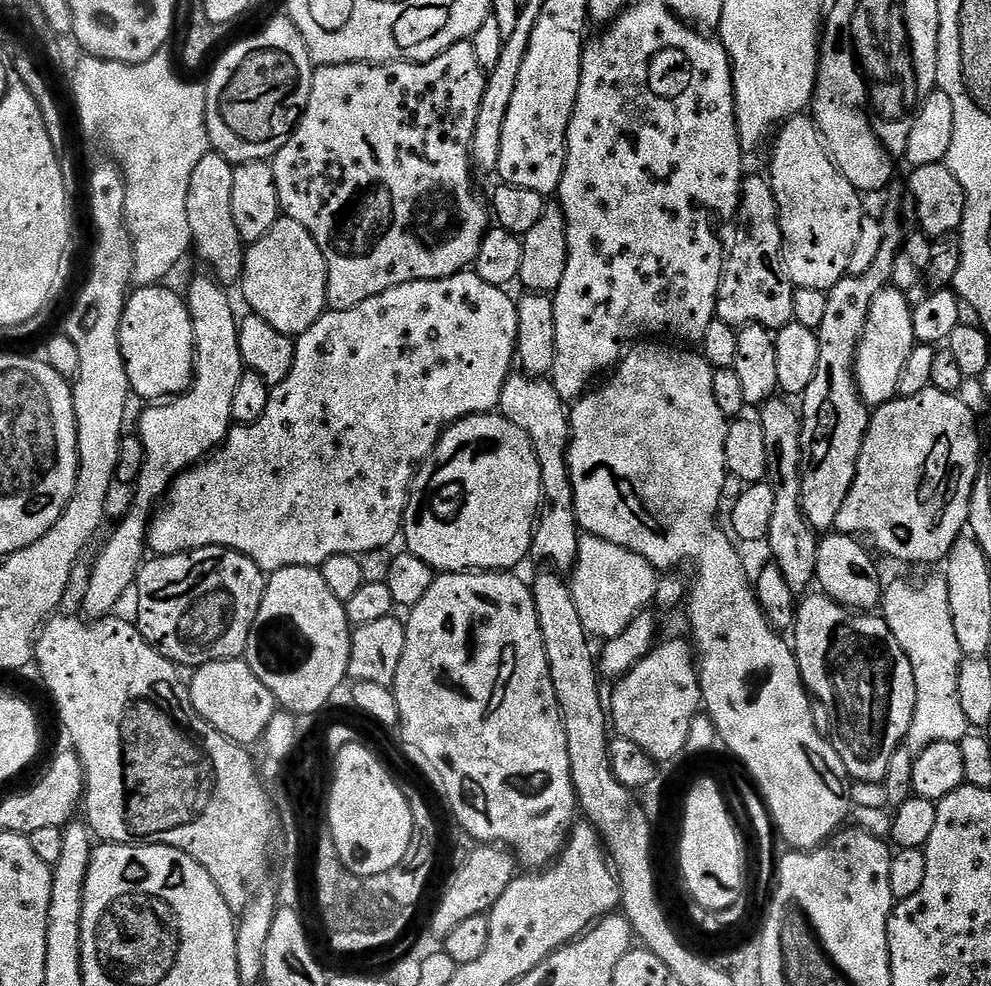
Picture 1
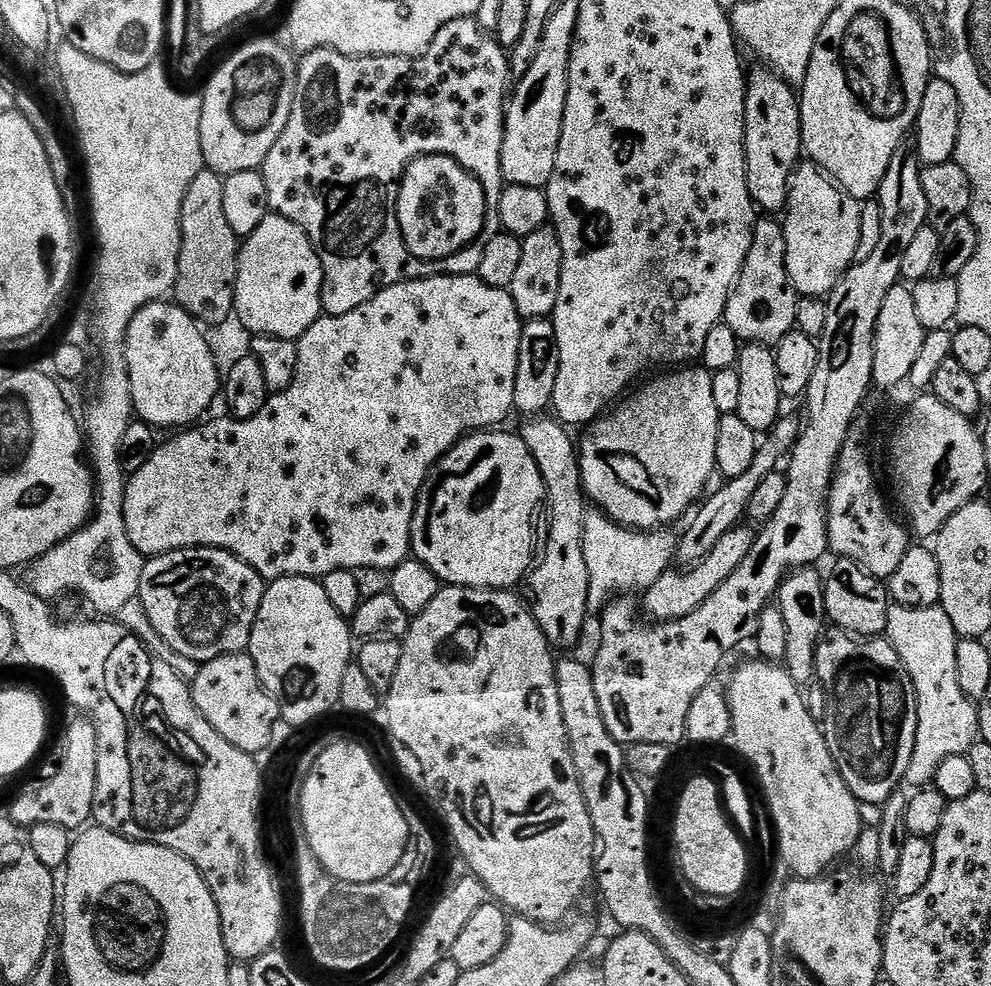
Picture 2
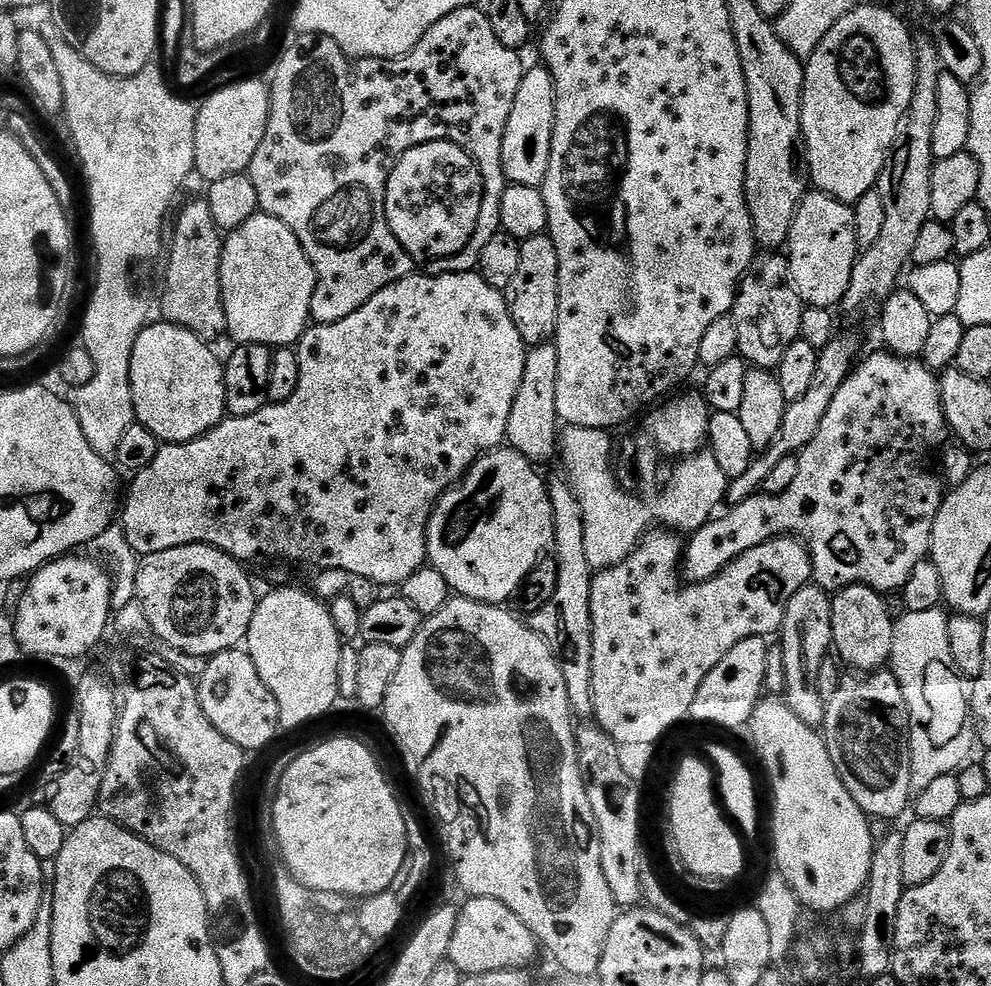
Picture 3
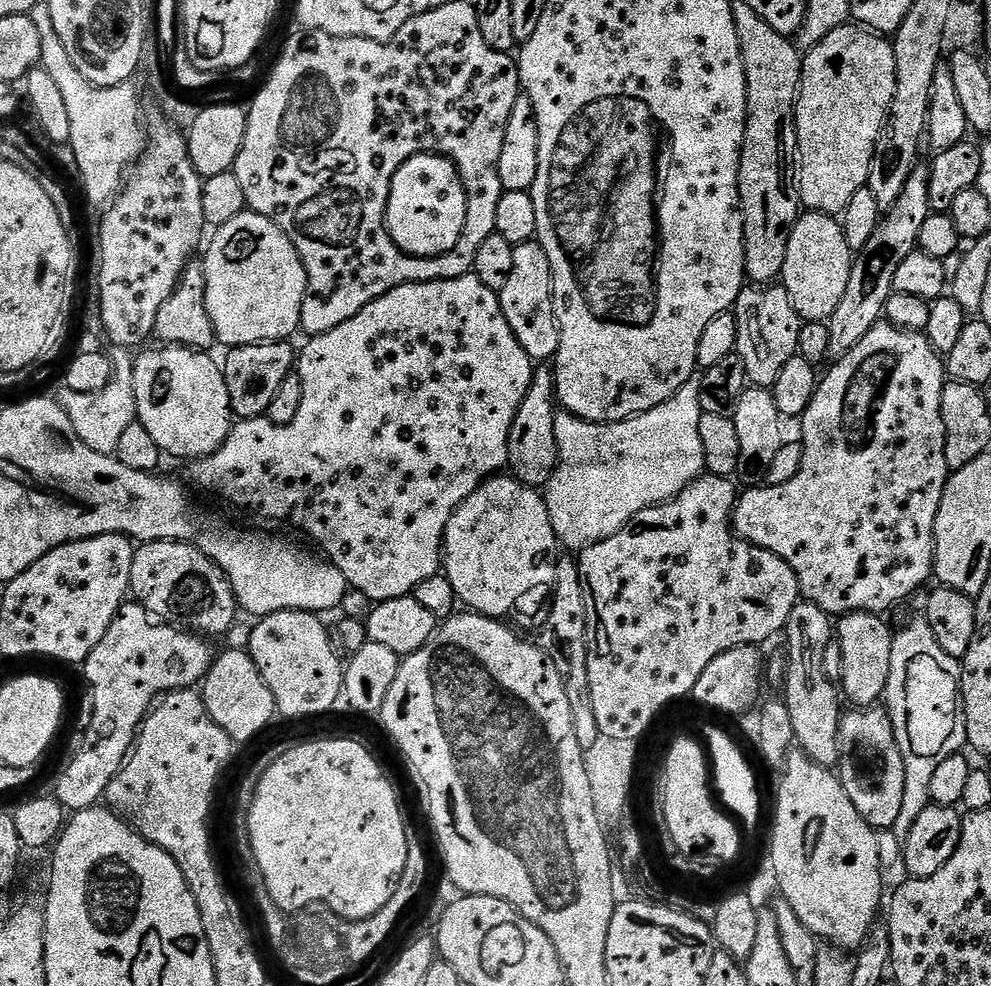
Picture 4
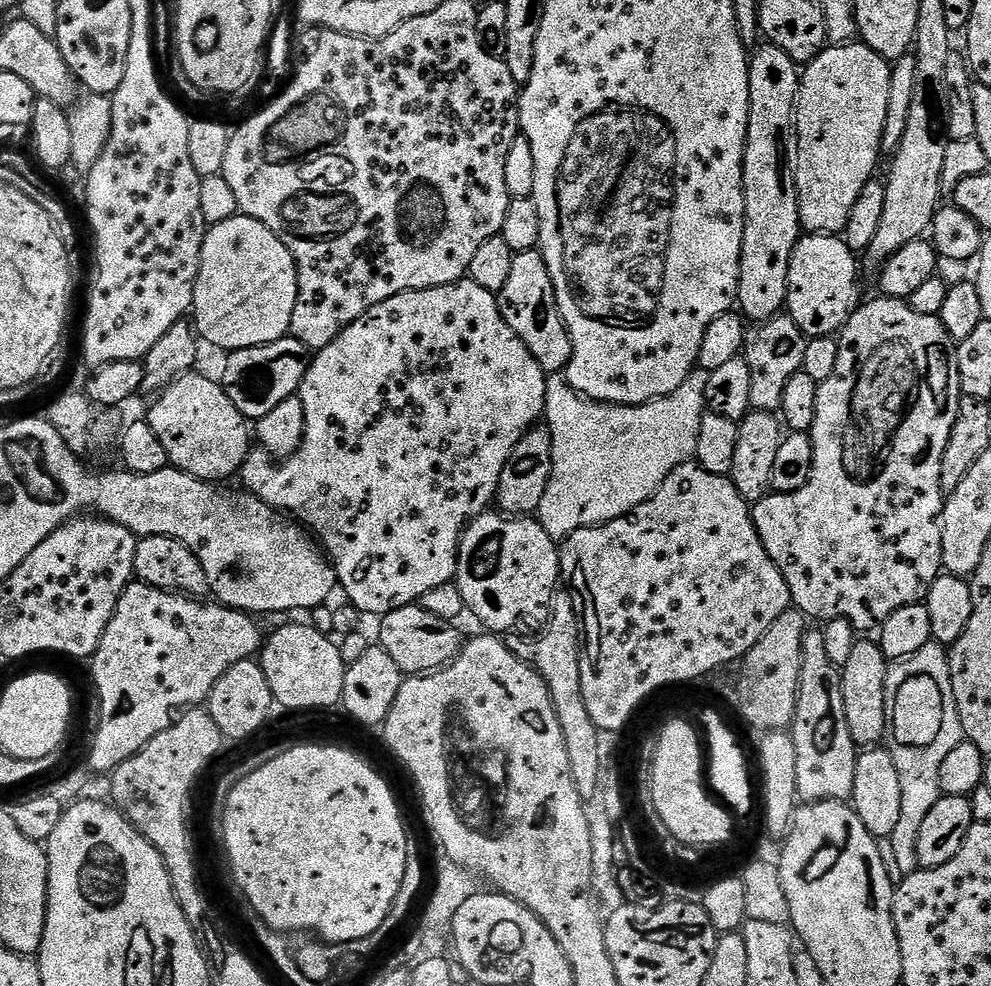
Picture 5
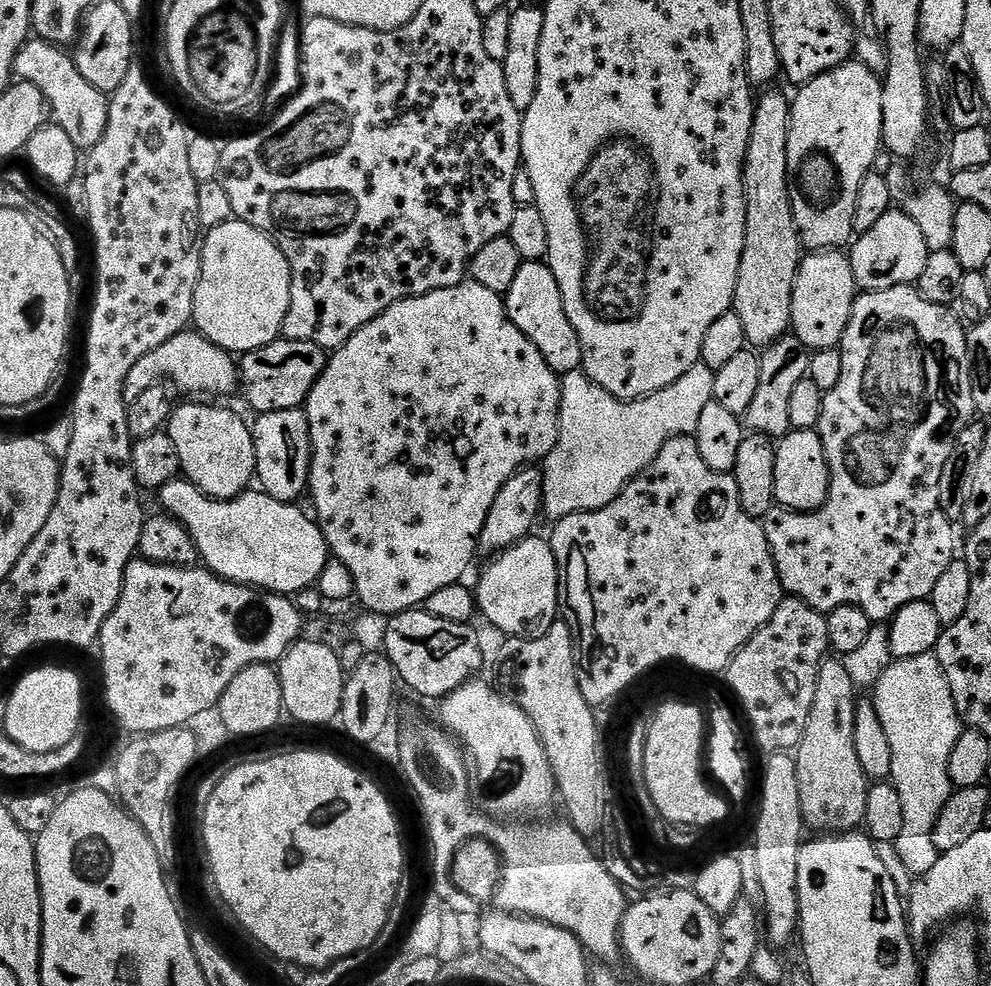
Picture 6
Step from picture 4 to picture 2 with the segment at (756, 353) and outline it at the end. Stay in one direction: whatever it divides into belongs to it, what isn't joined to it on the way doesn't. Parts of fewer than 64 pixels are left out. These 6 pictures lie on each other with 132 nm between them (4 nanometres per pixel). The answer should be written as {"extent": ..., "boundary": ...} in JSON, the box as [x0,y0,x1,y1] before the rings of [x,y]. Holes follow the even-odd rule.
{"extent":[723,218,798,346],"boundary":[[[760,218],[752,225],[752,245],[746,254],[746,262],[736,279],[736,285],[726,302],[723,323],[734,330],[734,334],[742,341],[750,344],[766,344],[775,346],[779,340],[786,338],[788,332],[796,326],[796,302],[798,293],[790,282],[786,270],[786,242],[781,221],[776,218]]]}

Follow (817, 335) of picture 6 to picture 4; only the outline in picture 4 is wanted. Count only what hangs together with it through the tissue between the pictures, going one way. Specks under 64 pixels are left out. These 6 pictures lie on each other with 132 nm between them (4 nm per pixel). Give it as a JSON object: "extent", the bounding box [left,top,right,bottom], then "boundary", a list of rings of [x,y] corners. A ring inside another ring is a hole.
{"extent":[782,211,854,322],"boundary":[[[805,211],[790,234],[782,287],[788,291],[801,321],[827,322],[842,302],[850,276],[854,253],[846,242],[843,223],[826,212]]]}

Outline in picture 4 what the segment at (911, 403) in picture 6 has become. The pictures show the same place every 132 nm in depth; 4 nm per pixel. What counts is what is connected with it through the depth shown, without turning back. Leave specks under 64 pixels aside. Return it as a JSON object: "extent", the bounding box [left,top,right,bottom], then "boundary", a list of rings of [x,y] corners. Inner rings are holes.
{"extent":[732,322,950,617],"boundary":[[[887,322],[873,326],[870,334],[866,334],[866,338],[862,338],[862,342],[841,357],[836,364],[829,370],[828,377],[825,380],[823,377],[817,383],[814,398],[803,414],[804,458],[799,474],[782,486],[747,489],[736,501],[736,511],[732,513],[732,527],[741,540],[747,540],[749,544],[773,552],[775,556],[785,560],[796,571],[801,597],[807,603],[818,605],[822,611],[828,613],[829,617],[848,616],[851,612],[888,614],[895,604],[900,604],[907,596],[914,595],[928,579],[931,581],[934,576],[938,506],[942,506],[942,494],[946,490],[950,475],[946,462],[948,424],[944,420],[942,410],[946,364],[941,353],[937,352],[928,341],[927,335],[910,332],[907,328],[897,328],[895,324]]]}

